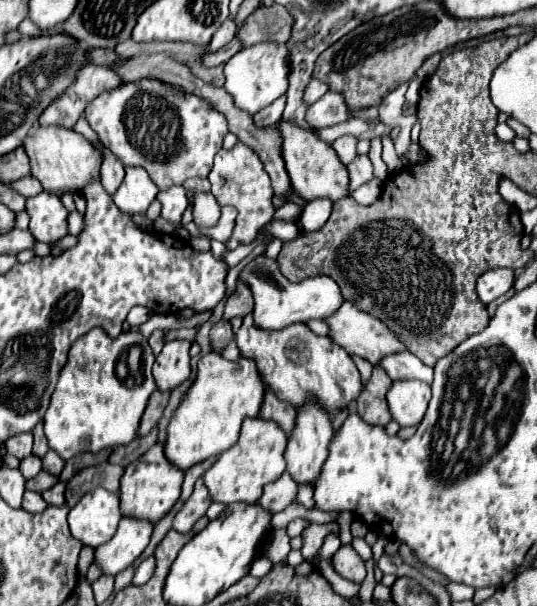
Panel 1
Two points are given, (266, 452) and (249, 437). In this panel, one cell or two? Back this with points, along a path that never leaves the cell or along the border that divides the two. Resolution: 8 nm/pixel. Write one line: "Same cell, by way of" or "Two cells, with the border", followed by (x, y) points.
Same cell, by way of (252, 449)

